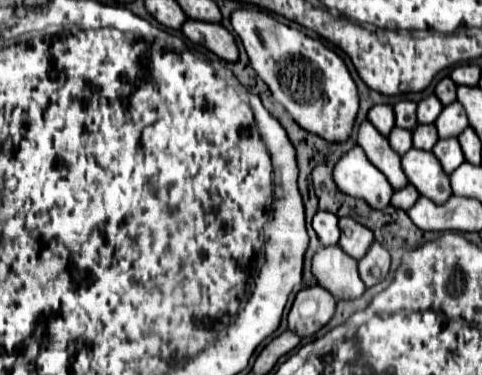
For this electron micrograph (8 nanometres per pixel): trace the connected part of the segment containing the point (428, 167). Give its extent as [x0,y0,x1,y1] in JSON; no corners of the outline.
[401,148,453,204]

